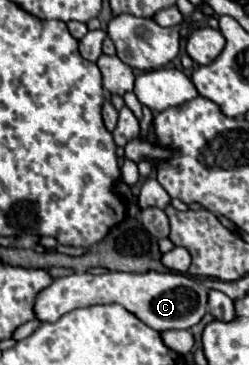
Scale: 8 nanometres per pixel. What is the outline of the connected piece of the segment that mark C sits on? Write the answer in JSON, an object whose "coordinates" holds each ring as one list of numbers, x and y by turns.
{"coordinates":[[107,272,107,274,71,274,55,278,47,288,35,296,33,312,41,322,57,322,63,314,93,304,119,304,137,316,149,328,163,330,187,330,195,326,207,312,207,290,191,276,175,272]]}

